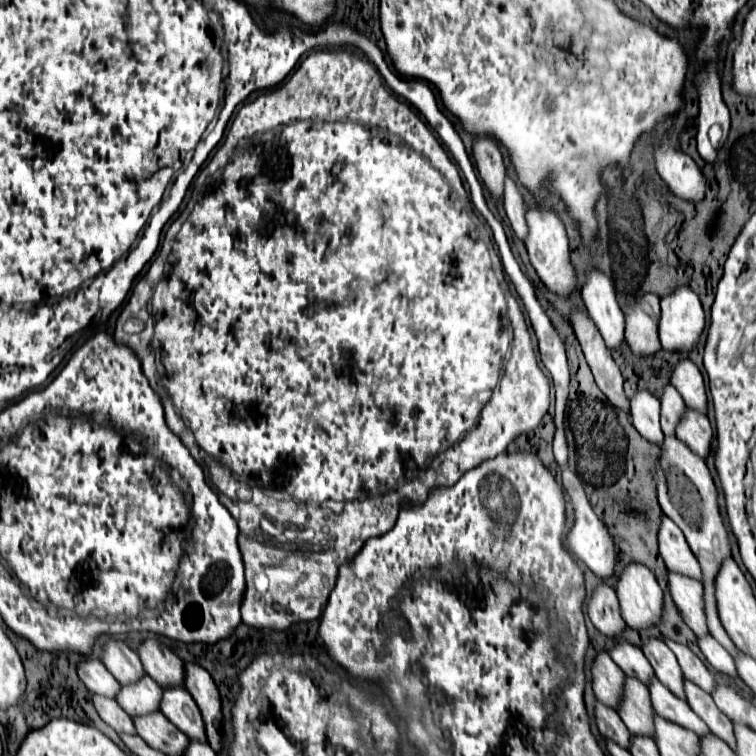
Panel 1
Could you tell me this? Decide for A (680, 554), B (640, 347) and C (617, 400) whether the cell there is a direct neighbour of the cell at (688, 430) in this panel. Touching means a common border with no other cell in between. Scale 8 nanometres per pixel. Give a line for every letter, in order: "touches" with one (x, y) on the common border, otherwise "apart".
A: apart
B: apart
C: apart

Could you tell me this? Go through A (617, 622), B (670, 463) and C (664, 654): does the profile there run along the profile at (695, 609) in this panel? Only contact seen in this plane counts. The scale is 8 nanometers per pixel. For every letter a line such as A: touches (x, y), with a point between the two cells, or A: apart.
A: apart
B: touches (704, 607)
C: apart

